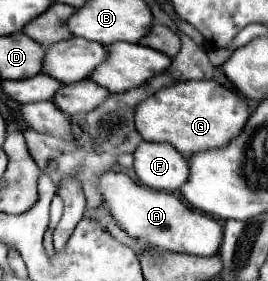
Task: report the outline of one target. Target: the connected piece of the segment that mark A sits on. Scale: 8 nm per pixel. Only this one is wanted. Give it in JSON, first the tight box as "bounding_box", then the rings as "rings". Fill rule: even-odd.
{"bounding_box":[100,173,222,257],"rings":[[[106,173],[100,177],[102,205],[110,209],[120,229],[136,239],[144,239],[150,245],[168,253],[186,253],[198,257],[210,257],[220,251],[222,223],[202,211],[192,209],[172,193],[154,191],[134,183],[126,173]]]}

